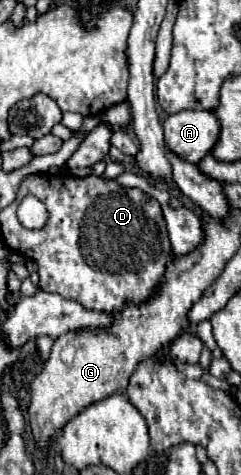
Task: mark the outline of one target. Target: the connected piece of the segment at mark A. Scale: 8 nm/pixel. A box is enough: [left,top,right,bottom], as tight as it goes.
[163,111,219,163]

